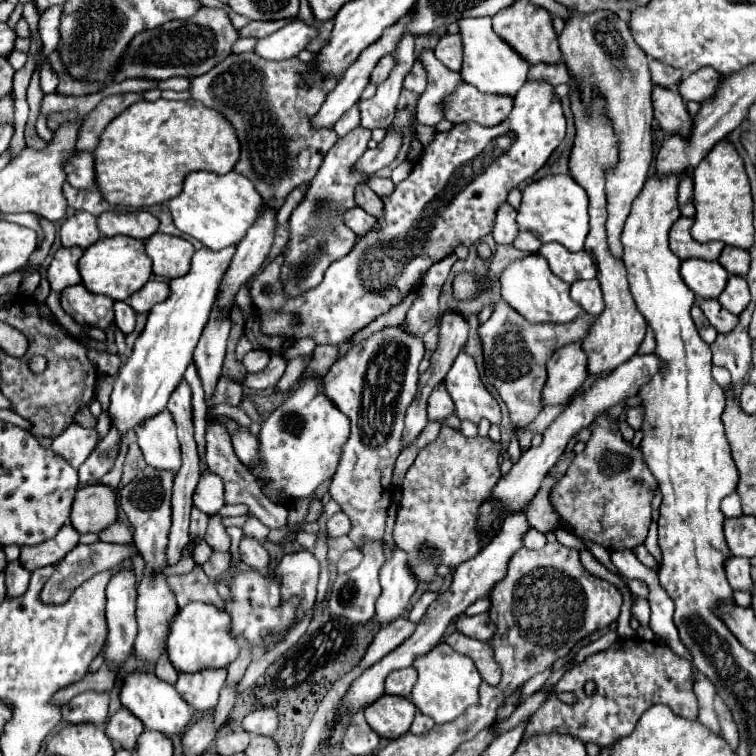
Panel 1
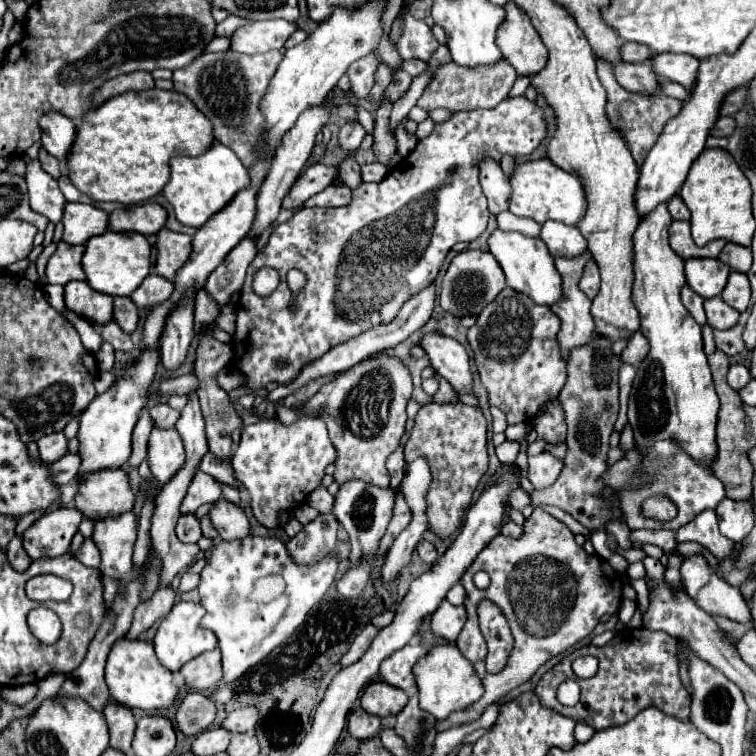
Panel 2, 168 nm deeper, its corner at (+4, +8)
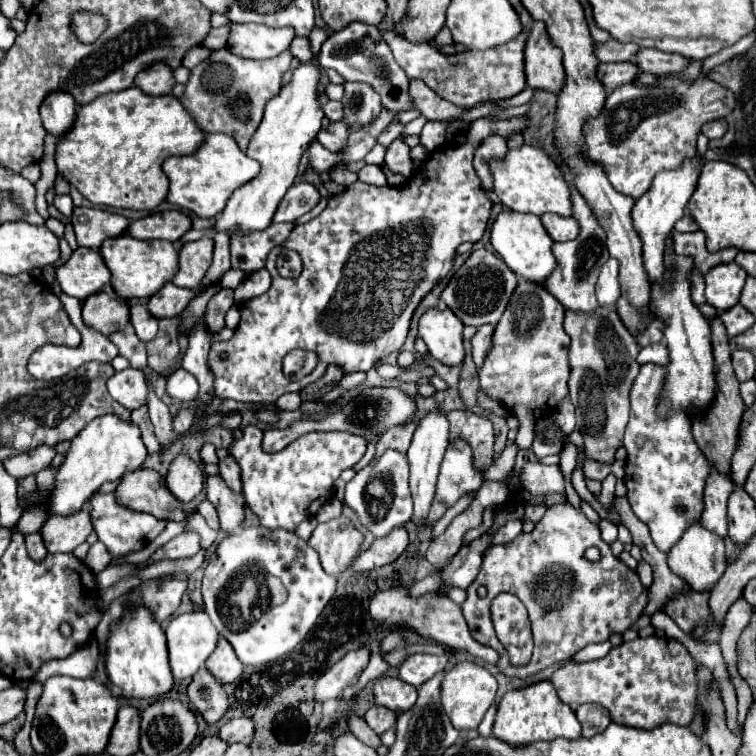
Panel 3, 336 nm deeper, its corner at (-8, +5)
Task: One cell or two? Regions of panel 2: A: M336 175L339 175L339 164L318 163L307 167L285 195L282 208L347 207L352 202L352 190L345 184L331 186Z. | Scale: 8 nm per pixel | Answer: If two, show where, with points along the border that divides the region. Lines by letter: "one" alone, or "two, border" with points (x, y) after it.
A: two, border (330, 186), (328, 185), (313, 194), (302, 206)

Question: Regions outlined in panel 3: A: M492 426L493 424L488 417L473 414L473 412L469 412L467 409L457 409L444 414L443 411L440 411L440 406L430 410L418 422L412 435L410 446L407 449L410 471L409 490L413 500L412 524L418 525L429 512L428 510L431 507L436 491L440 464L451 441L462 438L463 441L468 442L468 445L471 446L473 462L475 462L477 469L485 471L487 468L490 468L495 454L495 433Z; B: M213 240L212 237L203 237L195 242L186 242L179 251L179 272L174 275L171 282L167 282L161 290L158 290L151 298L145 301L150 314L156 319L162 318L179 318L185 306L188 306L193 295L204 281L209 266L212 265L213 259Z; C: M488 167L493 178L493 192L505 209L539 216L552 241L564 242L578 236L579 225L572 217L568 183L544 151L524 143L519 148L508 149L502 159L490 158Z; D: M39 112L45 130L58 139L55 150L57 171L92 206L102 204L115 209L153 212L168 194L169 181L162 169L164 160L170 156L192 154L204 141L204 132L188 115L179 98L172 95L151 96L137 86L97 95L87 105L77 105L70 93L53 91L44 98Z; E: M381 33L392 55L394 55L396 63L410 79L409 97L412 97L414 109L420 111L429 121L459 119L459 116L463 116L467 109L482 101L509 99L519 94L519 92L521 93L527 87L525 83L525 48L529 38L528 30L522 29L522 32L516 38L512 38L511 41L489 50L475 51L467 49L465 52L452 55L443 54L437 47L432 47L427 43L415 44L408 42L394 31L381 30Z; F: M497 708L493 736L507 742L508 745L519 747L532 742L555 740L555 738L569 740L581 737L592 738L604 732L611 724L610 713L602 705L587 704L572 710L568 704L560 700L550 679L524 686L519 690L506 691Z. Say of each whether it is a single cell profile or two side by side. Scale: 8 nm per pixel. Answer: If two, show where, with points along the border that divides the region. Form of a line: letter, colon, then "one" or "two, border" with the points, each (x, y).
A: two, border (447, 414), (448, 438), (450, 441)
B: two, border (171, 282), (180, 287), (188, 287), (196, 291)
C: two, border (539, 216), (546, 212), (555, 212), (571, 217)
D: two, border (77, 105), (71, 127), (57, 138)
E: two, border (410, 80), (412, 78), (421, 79), (444, 99), (466, 109)
F: two, border (575, 710), (576, 719), (580, 724), (581, 736)

